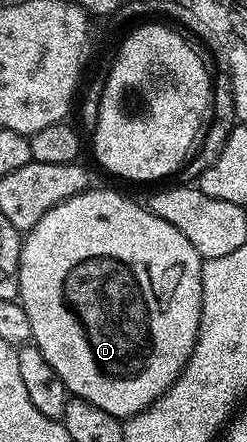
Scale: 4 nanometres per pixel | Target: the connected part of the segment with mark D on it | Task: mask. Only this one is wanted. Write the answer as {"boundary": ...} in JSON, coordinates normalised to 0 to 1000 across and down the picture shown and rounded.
{"boundary":[[[364,423],[320,441],[206,468],[134,518],[97,529],[85,550],[69,604],[69,670],[93,704],[109,704],[109,722],[126,731],[134,751],[126,771],[206,821],[223,848],[259,867],[291,896],[336,903],[385,921],[417,921],[433,939],[478,948],[518,948],[555,934],[575,934],[611,912],[628,912],[709,867],[709,857],[749,835],[773,794],[798,774],[806,722],[814,719],[814,604],[822,586],[757,550],[757,541],[676,505],[676,495],[644,495],[583,462],[534,455],[457,428],[389,428]]]}

